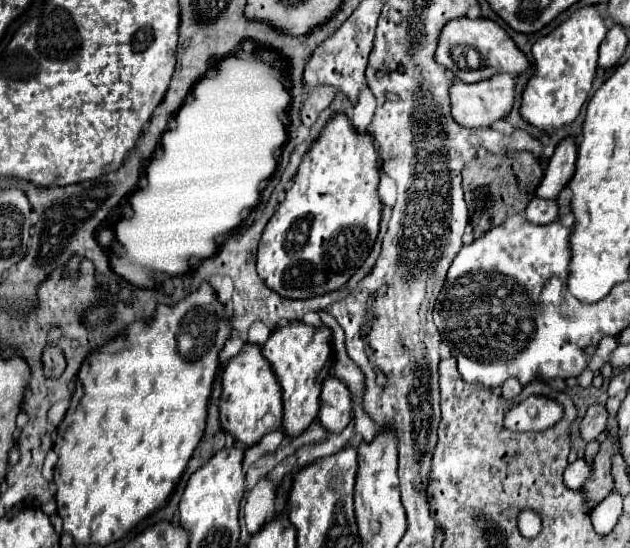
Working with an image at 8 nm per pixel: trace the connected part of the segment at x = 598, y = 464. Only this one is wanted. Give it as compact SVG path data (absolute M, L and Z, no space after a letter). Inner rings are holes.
M604 440L600 444L600 450L592 462L592 474L590 478L582 484L580 492L588 504L588 510L596 508L612 490L612 476L610 476L610 458L614 454L614 444L612 440Z

